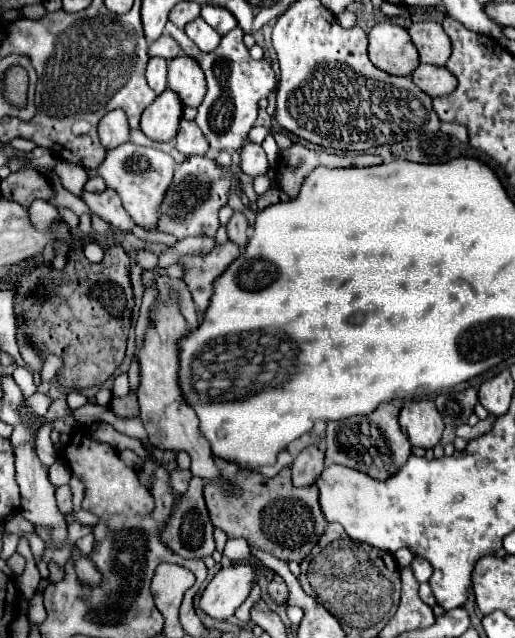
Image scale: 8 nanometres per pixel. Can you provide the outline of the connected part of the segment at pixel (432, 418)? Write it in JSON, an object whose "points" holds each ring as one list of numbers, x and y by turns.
{"points":[[433,400,405,402,399,414,399,424,409,442,419,448,435,448,443,434,443,422]]}

